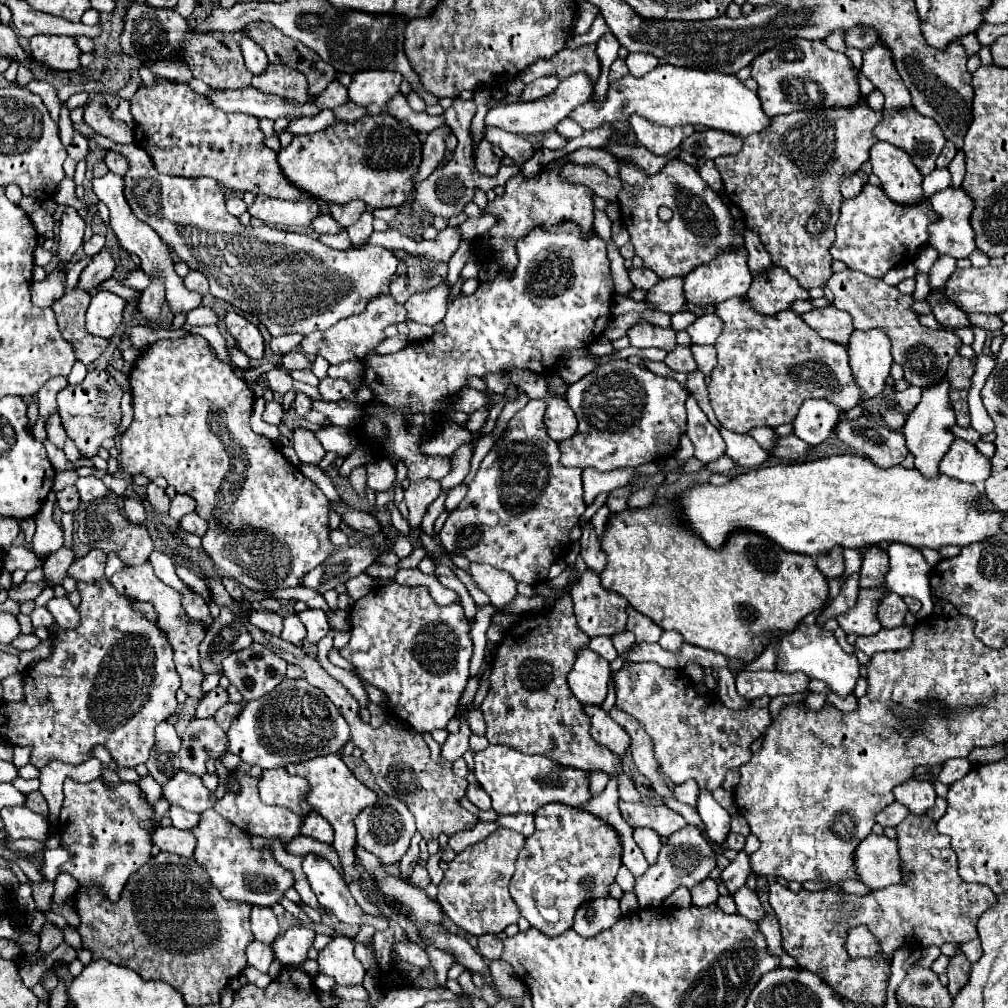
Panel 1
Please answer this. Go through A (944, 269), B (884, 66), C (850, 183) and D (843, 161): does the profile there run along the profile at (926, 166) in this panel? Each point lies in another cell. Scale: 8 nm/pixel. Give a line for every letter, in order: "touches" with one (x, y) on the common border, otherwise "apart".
A: apart
B: touches (899, 110)
C: apart
D: touches (876, 127)

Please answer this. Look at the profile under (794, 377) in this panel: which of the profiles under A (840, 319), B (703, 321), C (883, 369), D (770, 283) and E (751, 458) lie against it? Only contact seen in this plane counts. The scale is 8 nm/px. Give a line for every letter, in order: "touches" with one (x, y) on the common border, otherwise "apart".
A: touches (819, 334)
B: touches (722, 325)
C: touches (851, 373)
D: touches (760, 311)
E: touches (735, 431)

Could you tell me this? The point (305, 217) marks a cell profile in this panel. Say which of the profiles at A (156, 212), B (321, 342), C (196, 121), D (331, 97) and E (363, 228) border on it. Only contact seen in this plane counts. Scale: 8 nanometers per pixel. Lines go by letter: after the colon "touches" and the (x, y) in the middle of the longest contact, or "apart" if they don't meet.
A: touches (283, 228)
B: apart
C: touches (287, 199)
D: apart
E: apart

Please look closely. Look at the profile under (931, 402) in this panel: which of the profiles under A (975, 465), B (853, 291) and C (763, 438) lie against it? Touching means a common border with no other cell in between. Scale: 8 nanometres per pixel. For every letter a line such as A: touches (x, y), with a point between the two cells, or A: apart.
A: touches (943, 455)
B: touches (934, 383)
C: apart

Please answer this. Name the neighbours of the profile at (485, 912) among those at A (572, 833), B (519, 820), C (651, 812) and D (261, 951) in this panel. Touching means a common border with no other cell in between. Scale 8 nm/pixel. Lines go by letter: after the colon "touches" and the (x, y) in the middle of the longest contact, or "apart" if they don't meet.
A: touches (511, 880)
B: touches (514, 830)
C: apart
D: apart

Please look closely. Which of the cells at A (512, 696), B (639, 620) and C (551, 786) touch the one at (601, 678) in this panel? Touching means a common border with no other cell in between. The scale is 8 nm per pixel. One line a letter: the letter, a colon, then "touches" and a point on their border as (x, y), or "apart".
A: touches (569, 672)
B: apart
C: apart

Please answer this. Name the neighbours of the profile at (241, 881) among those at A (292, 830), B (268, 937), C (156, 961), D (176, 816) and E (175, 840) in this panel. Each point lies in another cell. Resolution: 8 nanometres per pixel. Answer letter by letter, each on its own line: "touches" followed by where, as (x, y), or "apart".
A: touches (231, 822)
B: touches (261, 905)
C: touches (217, 887)
D: touches (197, 822)
E: touches (196, 841)

